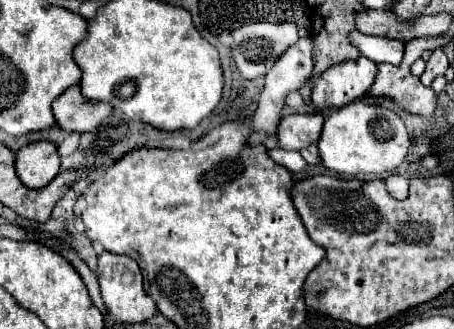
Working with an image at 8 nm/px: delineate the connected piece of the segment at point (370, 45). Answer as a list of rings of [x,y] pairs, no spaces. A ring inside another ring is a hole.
[[[354,30],[350,34],[350,40],[353,45],[360,50],[362,56],[374,60],[376,64],[388,62],[398,66],[404,54],[404,42],[392,40],[386,36],[364,36],[364,34]]]

